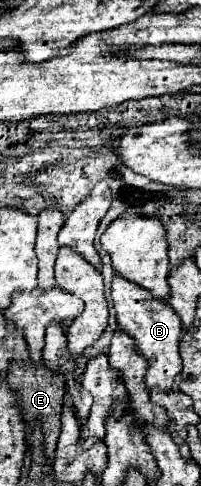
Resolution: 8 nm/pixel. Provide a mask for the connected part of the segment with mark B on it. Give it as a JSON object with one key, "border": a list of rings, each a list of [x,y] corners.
{"border":[[[114,277],[112,281],[112,301],[116,309],[116,319],[120,331],[124,331],[128,337],[134,339],[136,351],[148,361],[148,369],[144,375],[146,389],[160,389],[170,391],[178,373],[182,371],[182,359],[178,355],[178,343],[182,335],[182,323],[174,309],[164,303],[156,301],[146,289],[138,287],[136,283],[130,283],[122,277]]]}

